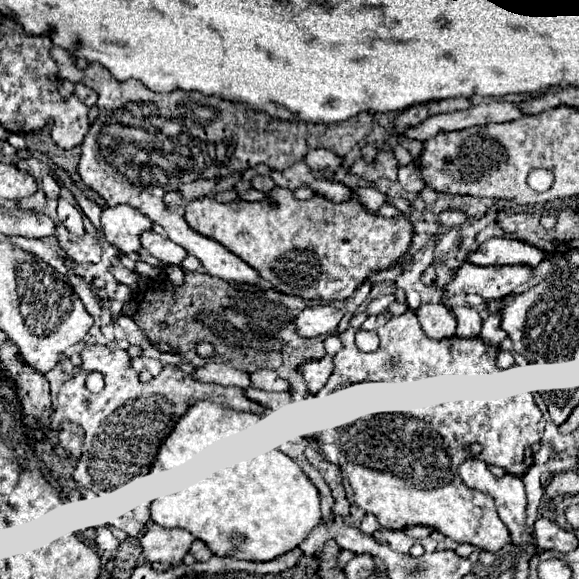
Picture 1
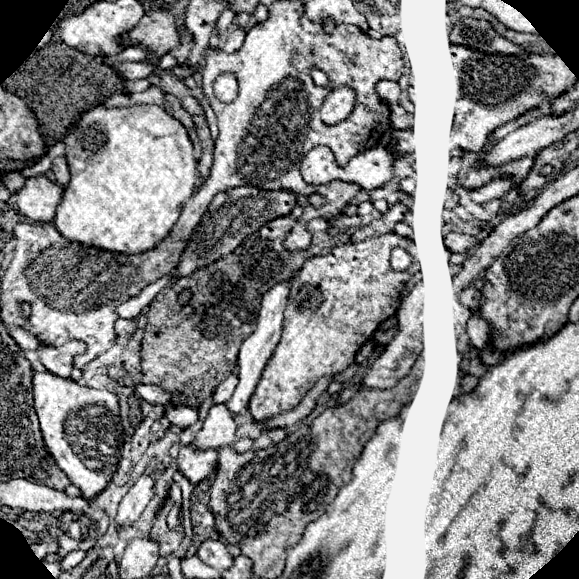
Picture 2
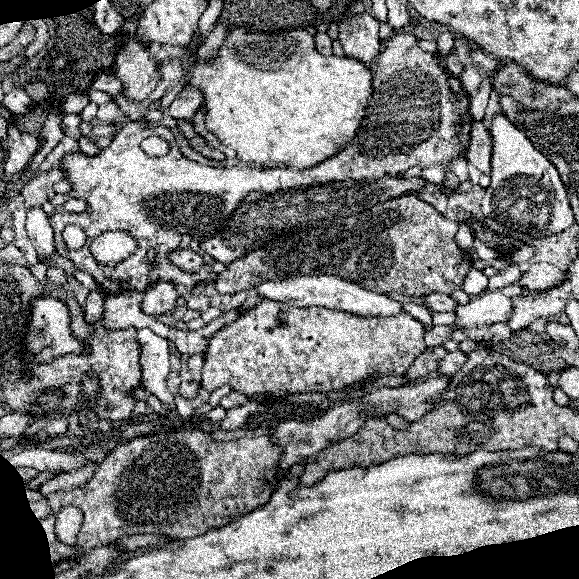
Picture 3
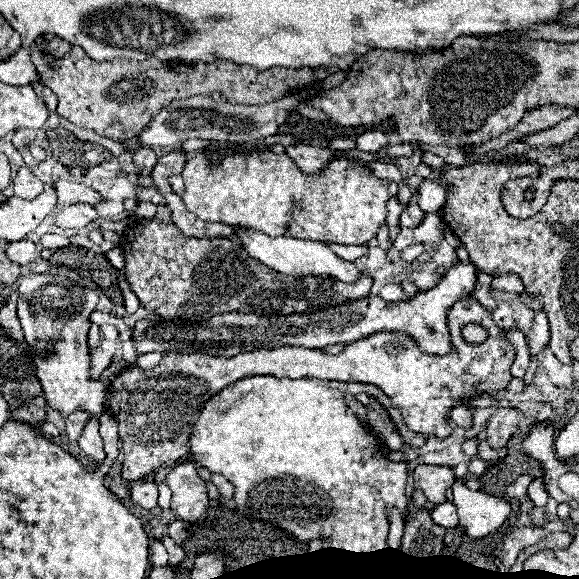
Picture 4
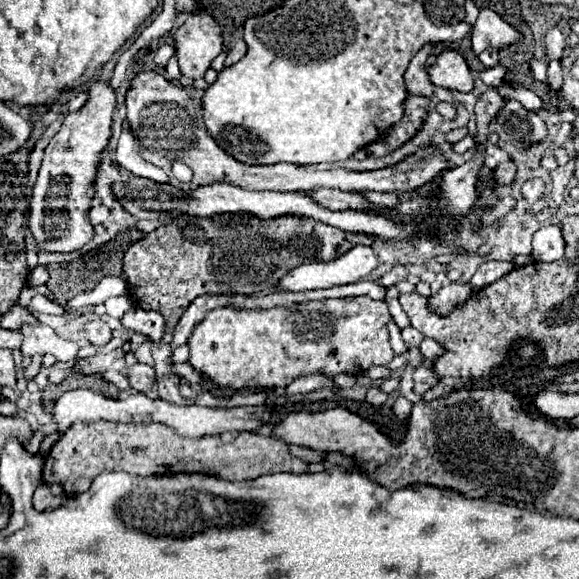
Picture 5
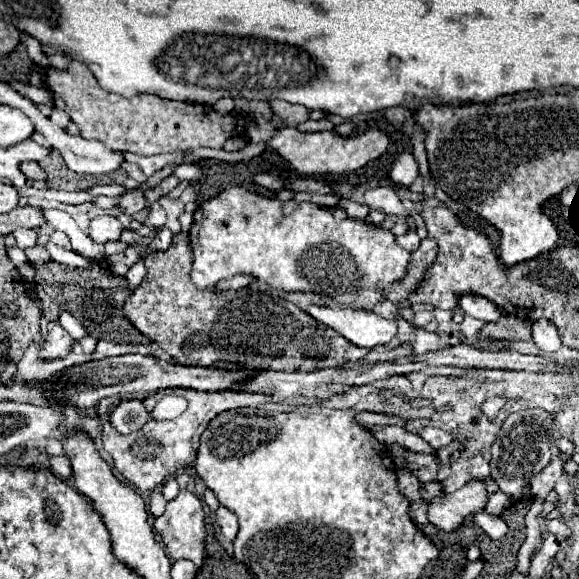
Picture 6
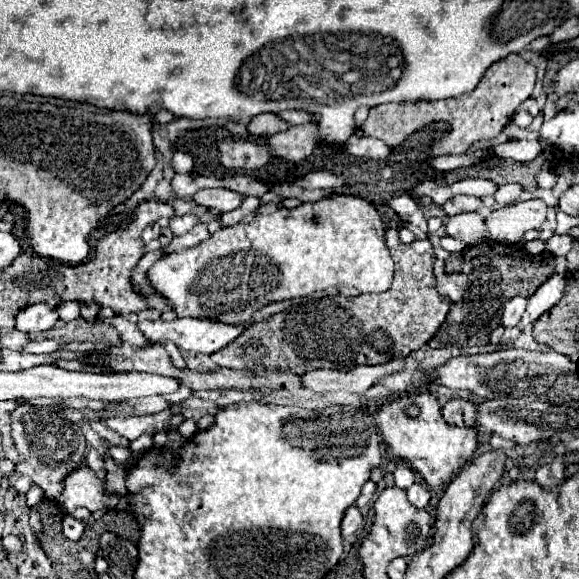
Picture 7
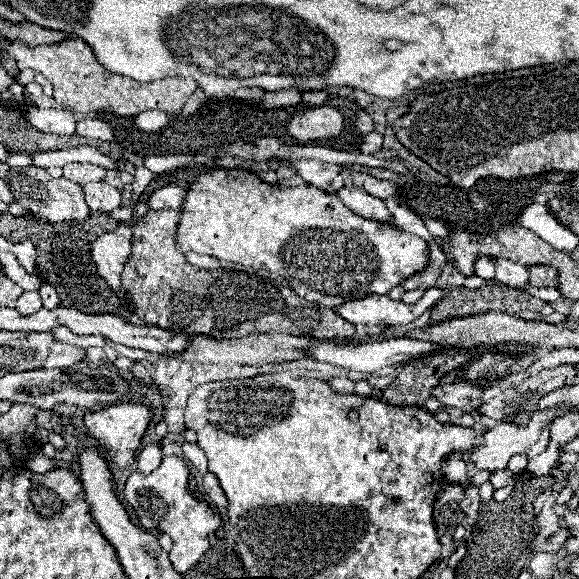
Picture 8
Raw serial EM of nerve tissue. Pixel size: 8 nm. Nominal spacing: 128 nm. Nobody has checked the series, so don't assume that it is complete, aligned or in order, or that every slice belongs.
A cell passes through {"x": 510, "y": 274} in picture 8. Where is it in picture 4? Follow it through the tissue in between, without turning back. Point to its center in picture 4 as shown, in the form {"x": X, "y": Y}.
{"x": 539, "y": 336}

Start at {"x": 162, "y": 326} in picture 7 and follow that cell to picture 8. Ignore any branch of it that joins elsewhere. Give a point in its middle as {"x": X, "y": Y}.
{"x": 382, "y": 311}

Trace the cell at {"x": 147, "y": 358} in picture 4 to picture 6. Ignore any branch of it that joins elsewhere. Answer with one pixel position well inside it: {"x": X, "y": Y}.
{"x": 129, "y": 417}

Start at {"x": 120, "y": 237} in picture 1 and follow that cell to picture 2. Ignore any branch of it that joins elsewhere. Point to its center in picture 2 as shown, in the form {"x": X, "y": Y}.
{"x": 197, "y": 465}

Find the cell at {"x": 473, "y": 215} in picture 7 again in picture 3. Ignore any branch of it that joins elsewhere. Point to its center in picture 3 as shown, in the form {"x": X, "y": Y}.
{"x": 539, "y": 277}

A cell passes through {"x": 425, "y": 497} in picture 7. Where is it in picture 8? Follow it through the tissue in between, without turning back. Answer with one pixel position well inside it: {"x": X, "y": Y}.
{"x": 152, "y": 457}

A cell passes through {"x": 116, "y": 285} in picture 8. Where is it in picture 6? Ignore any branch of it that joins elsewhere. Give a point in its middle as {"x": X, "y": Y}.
{"x": 136, "y": 275}

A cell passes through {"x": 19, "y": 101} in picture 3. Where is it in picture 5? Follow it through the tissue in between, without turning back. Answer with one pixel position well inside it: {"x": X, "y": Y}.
{"x": 555, "y": 43}

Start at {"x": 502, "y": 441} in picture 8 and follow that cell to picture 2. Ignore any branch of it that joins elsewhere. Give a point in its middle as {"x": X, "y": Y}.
{"x": 157, "y": 30}

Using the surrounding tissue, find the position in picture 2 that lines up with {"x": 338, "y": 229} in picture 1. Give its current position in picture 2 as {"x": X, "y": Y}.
{"x": 364, "y": 309}

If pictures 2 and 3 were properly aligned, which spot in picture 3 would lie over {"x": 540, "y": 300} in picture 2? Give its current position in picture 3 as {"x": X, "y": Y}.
{"x": 192, "y": 498}

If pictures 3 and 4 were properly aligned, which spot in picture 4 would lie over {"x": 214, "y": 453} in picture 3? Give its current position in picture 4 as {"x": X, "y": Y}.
{"x": 409, "y": 109}

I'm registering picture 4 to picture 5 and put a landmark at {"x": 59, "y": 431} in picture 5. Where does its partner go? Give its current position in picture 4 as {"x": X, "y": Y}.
{"x": 53, "y": 108}

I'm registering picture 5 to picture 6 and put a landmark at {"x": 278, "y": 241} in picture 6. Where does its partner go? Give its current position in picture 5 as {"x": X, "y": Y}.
{"x": 274, "y": 337}

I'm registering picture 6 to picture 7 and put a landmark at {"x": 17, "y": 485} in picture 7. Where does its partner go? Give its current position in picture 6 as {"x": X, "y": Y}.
{"x": 561, "y": 485}

